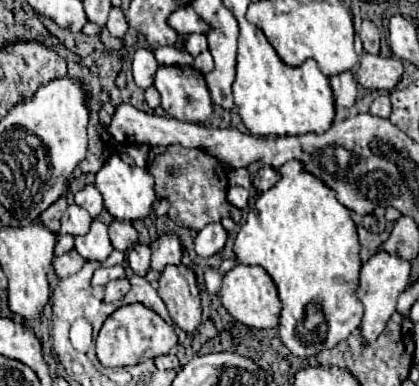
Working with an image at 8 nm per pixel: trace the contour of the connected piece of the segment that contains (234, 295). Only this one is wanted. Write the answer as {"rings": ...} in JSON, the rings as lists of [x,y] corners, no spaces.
{"rings":[[[236,264],[230,272],[226,272],[220,288],[220,302],[238,322],[246,324],[248,328],[274,328],[280,318],[280,298],[274,290],[272,278],[266,274],[266,270],[262,270],[262,266]]]}

